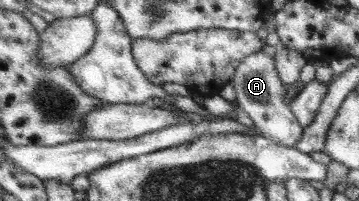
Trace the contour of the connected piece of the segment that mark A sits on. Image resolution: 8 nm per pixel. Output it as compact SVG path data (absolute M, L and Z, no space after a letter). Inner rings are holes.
M261 50L246 55L235 66L230 82L234 89L237 106L241 107L241 110L247 115L250 124L255 127L257 135L281 146L293 148L295 142L301 137L302 128L289 110L286 94L290 90L283 86L277 77L273 58L263 54Z

